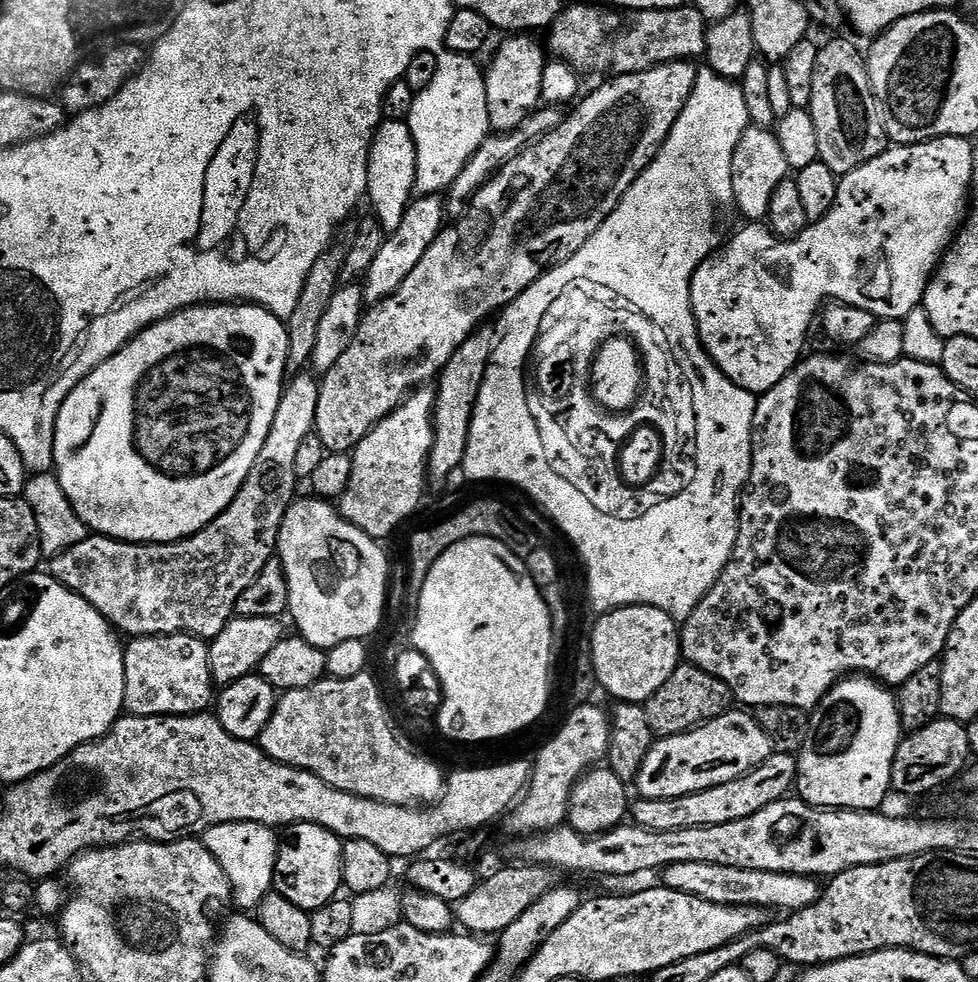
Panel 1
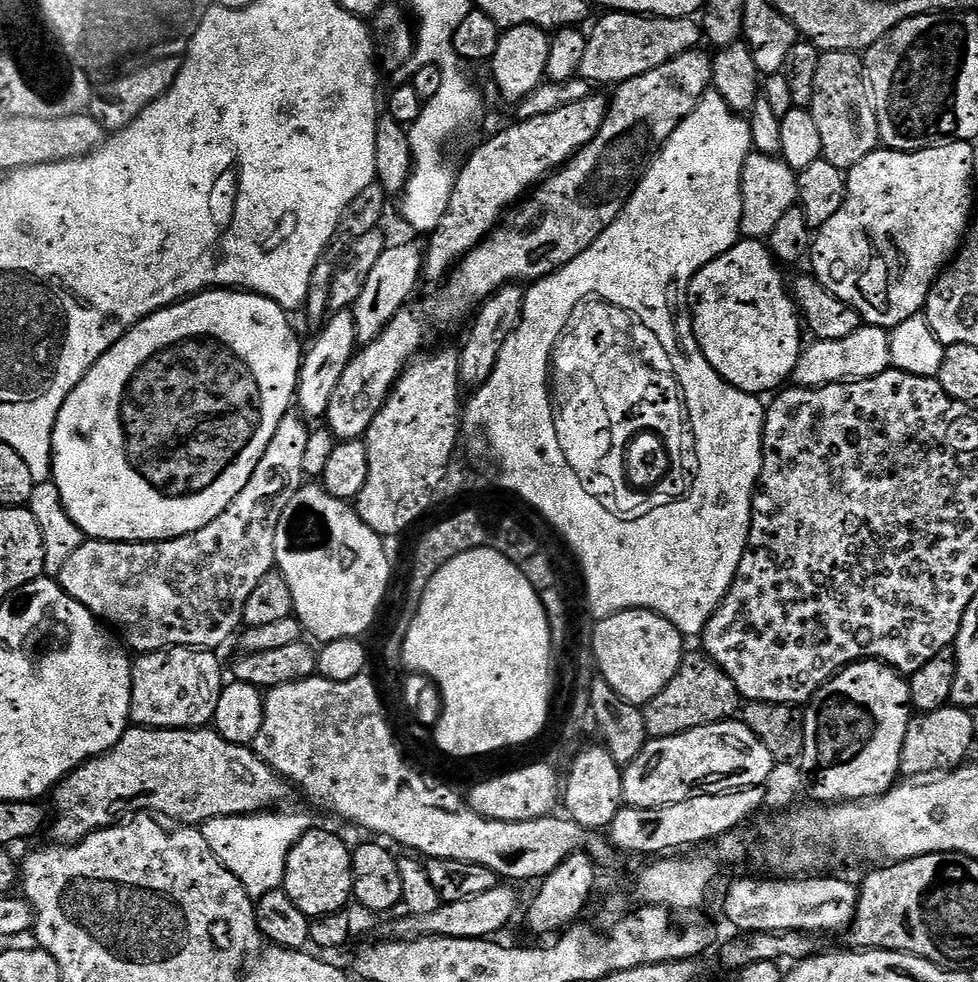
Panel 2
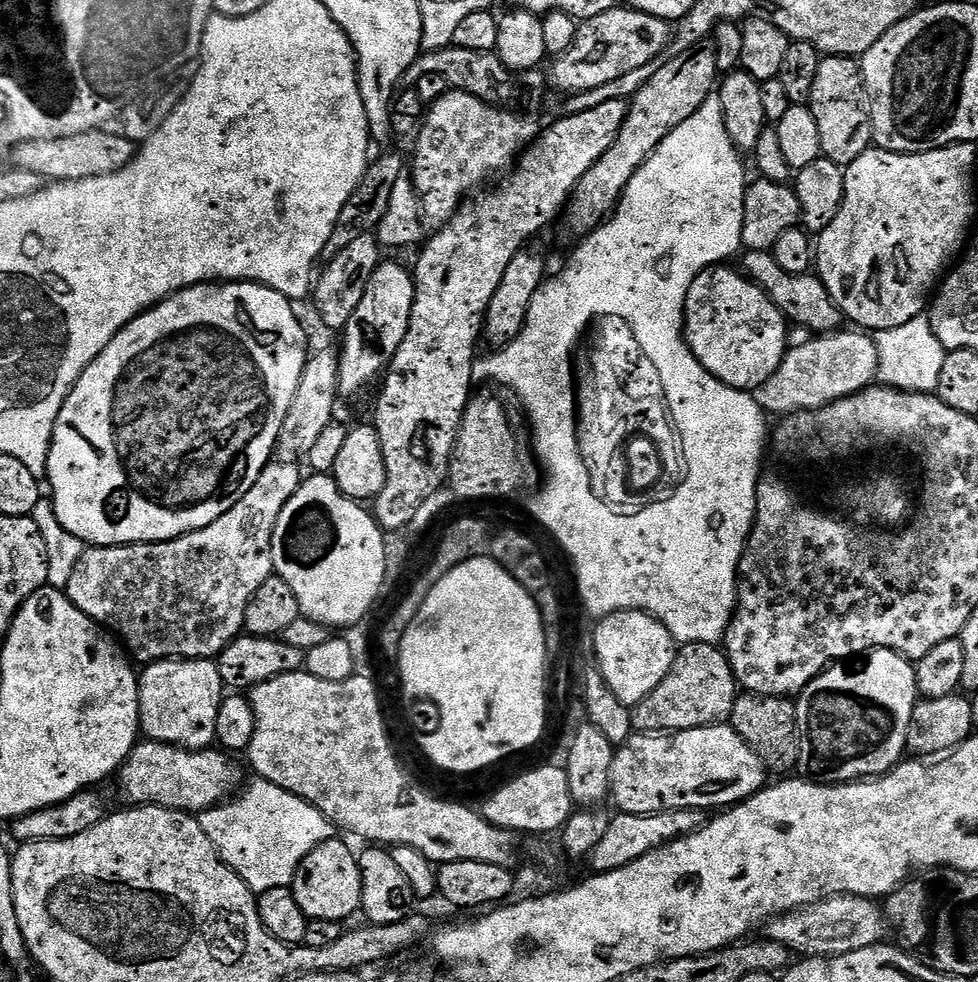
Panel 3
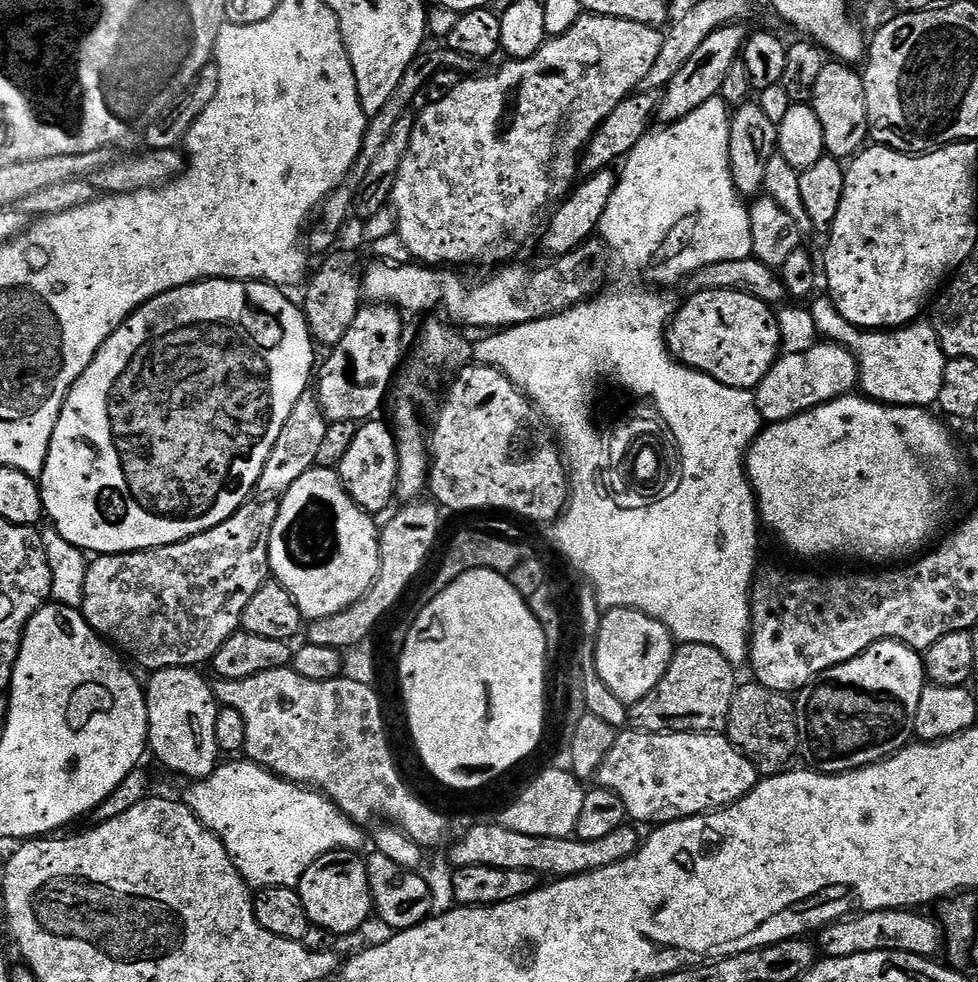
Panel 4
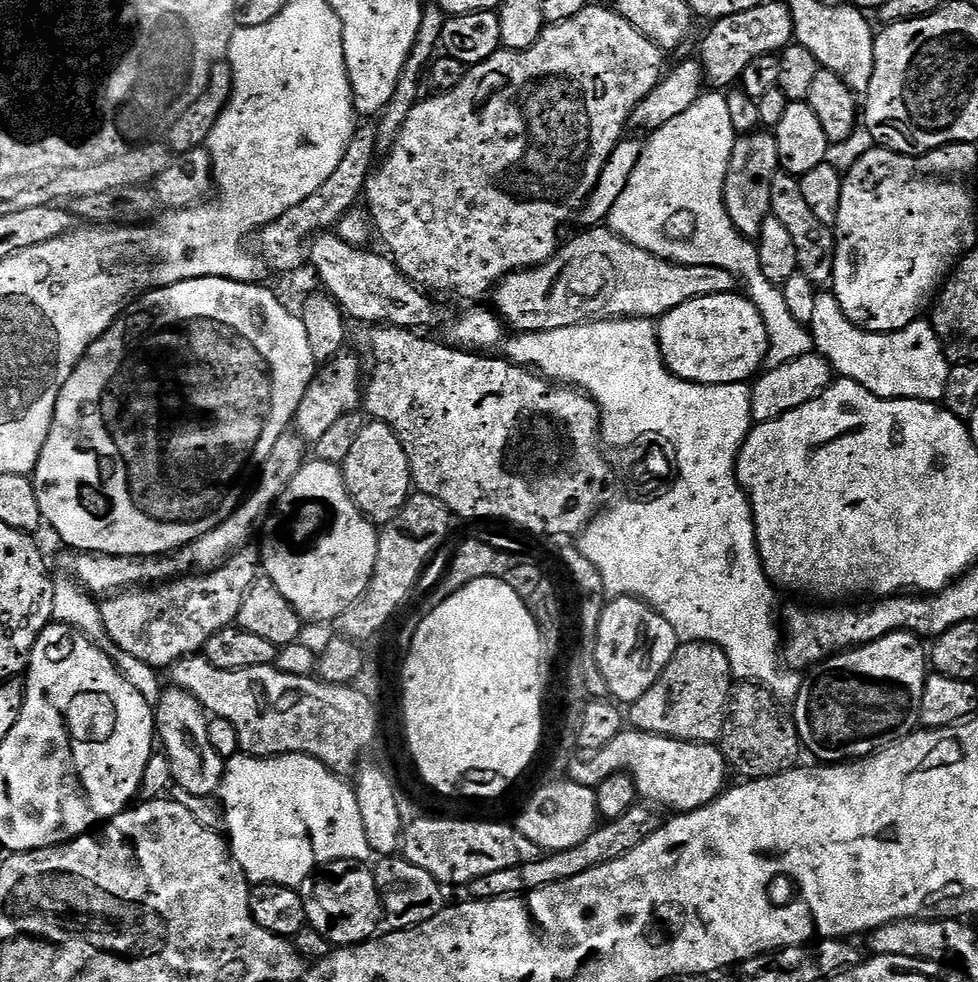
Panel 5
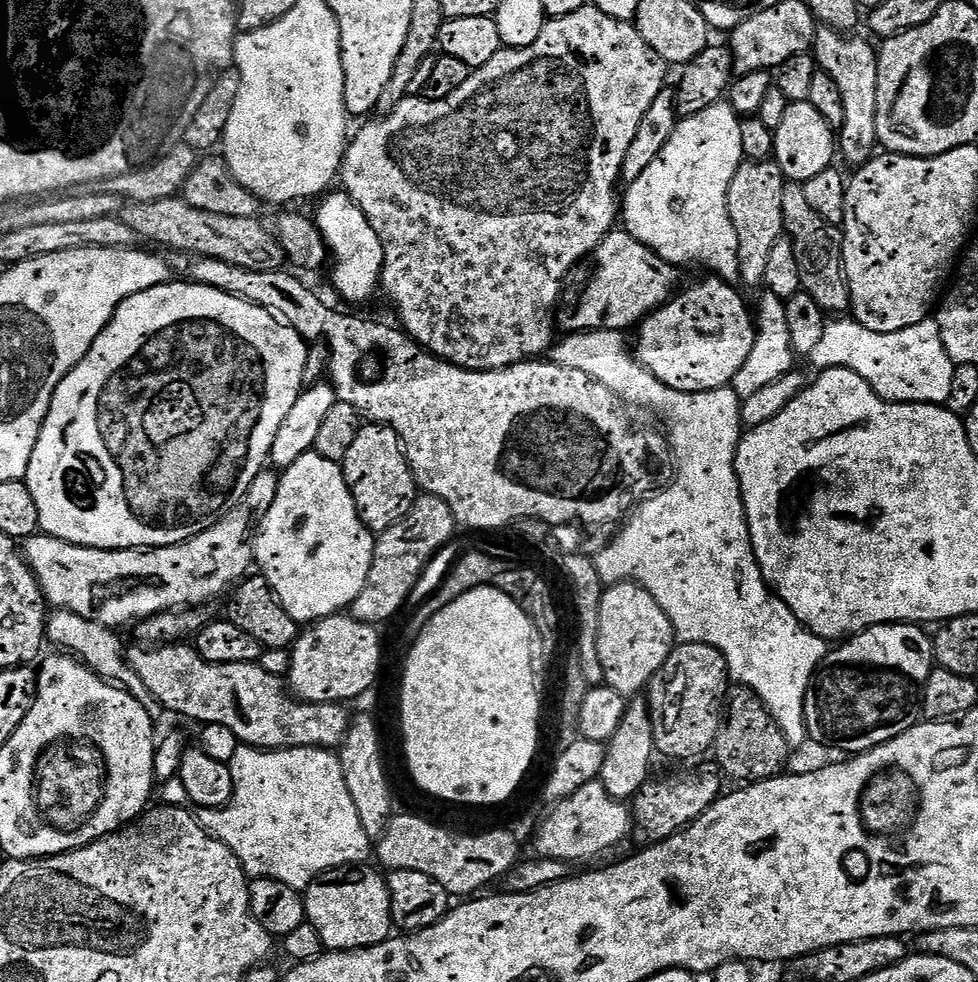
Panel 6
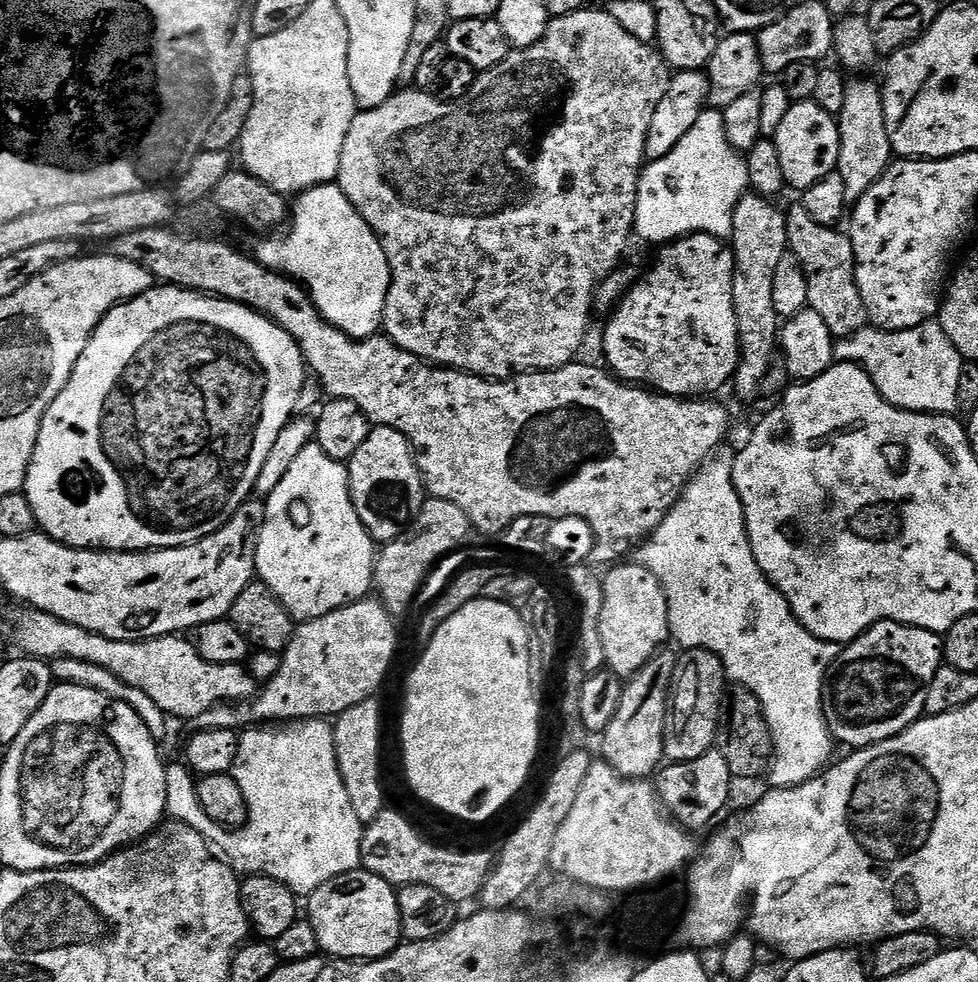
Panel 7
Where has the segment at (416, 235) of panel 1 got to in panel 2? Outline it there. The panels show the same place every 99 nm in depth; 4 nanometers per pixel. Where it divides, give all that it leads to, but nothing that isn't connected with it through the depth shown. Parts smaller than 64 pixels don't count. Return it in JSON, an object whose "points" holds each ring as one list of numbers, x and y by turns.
{"points":[[396,244,385,247,382,258,378,258,370,278,366,278,366,290,362,298,350,309,356,327,356,338,361,345,371,344,388,328,392,319,413,299,412,291,416,283,421,283,424,270,425,253,416,244]]}

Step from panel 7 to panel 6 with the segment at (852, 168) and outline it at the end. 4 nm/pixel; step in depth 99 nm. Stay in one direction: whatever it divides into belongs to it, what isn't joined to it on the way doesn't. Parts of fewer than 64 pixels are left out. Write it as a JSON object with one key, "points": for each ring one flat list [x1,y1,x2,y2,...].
{"points":[[817,27,814,55,819,71,830,74,842,93,846,118,838,130,838,152,851,166,865,164,878,148,878,52,860,34,836,32,833,28]]}

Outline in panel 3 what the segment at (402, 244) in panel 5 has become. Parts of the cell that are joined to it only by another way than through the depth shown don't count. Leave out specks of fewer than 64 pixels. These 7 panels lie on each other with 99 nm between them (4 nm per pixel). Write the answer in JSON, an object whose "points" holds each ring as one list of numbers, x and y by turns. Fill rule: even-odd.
{"points":[[631,6,606,10,606,14,598,14,598,18,585,20,577,27,574,42,560,56,555,57,553,64,556,65,550,71,551,83,557,84,567,94,594,90,638,67,645,67,668,47,669,41,669,21,638,12],[449,90,427,109,419,125,420,137,416,140,416,157,410,160,410,177,419,197,422,220,425,225,443,226,456,209,471,197,495,172,511,169,518,157,541,135,542,128,527,115,508,108,495,108,465,92]]}

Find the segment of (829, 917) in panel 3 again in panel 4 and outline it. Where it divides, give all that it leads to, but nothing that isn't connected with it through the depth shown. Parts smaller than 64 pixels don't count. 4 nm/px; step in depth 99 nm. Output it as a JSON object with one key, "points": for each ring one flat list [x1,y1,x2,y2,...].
{"points":[[895,908,865,912,827,926,819,933,818,946,821,953,829,959,870,952,904,952,932,958,938,950,941,951,943,935,939,923,933,917,930,919,922,915,924,914,911,909]]}

